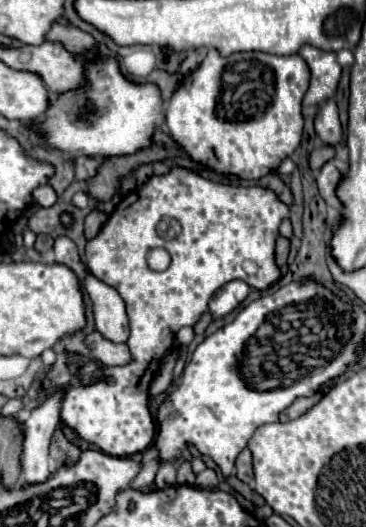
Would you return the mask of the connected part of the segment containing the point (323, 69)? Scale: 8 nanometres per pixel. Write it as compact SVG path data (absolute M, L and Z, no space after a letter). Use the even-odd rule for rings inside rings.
M302 46L300 56L310 66L310 88L304 96L304 106L318 106L334 96L342 66L338 64L334 52L318 50L314 46Z

